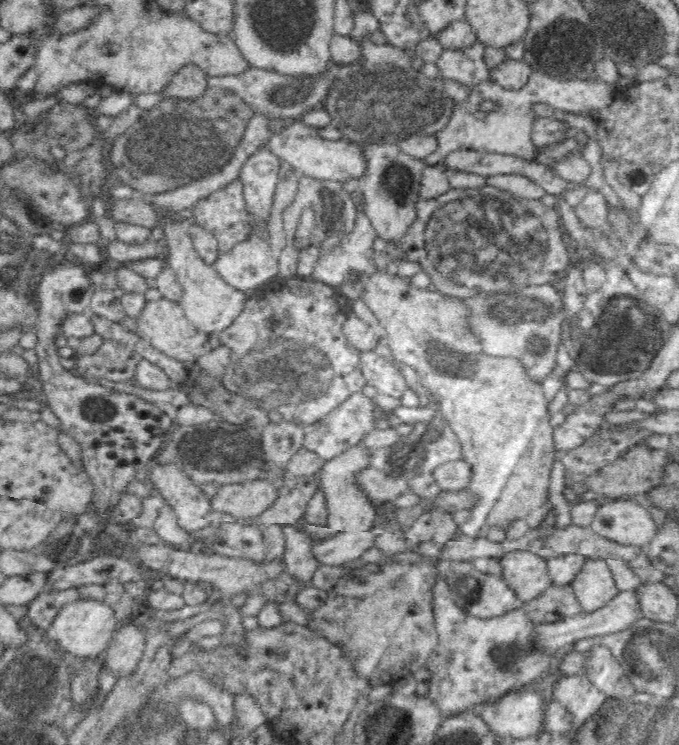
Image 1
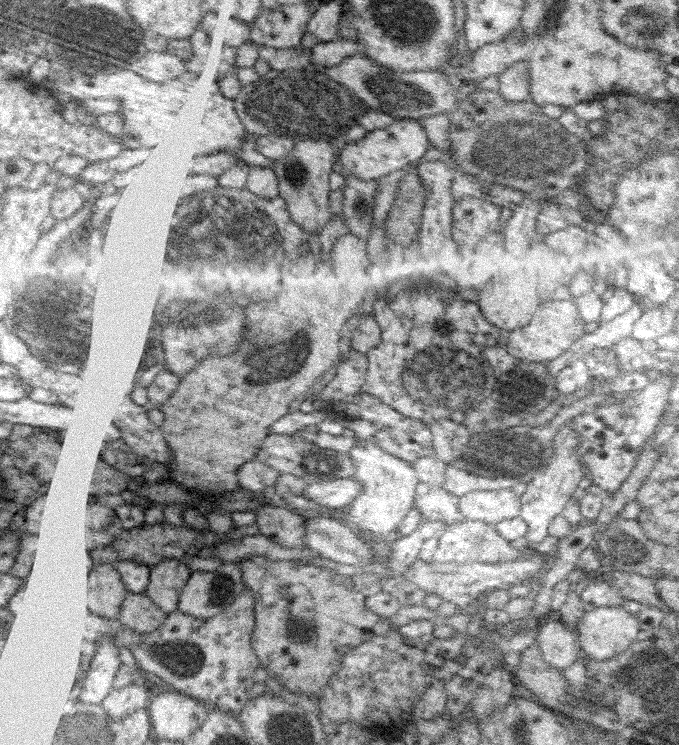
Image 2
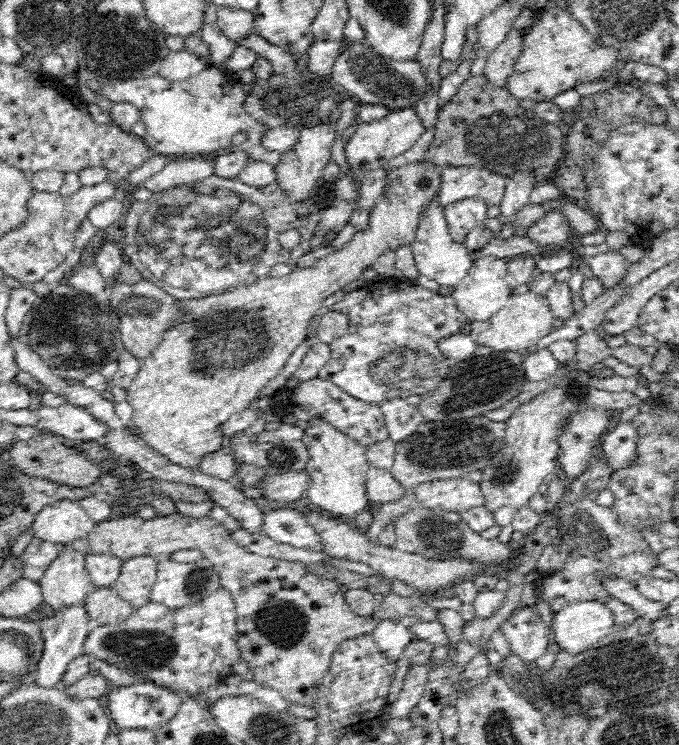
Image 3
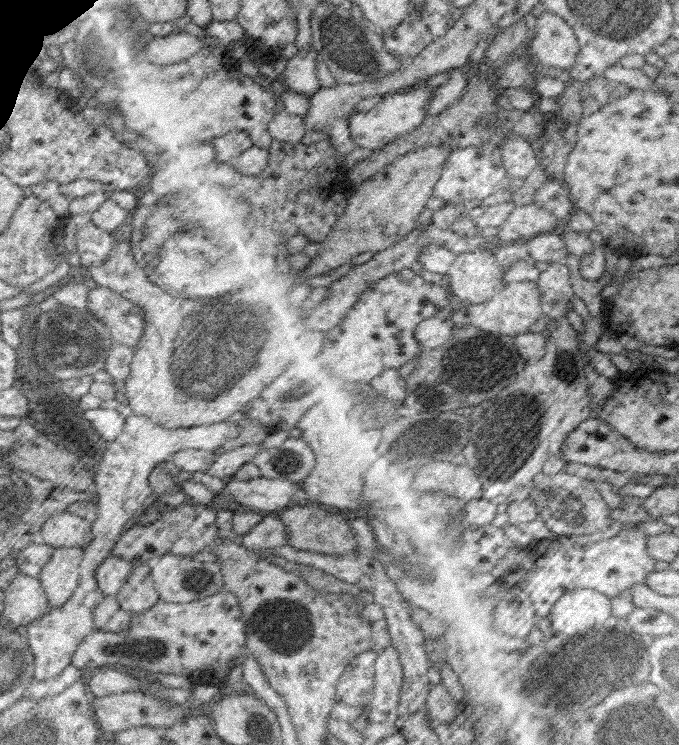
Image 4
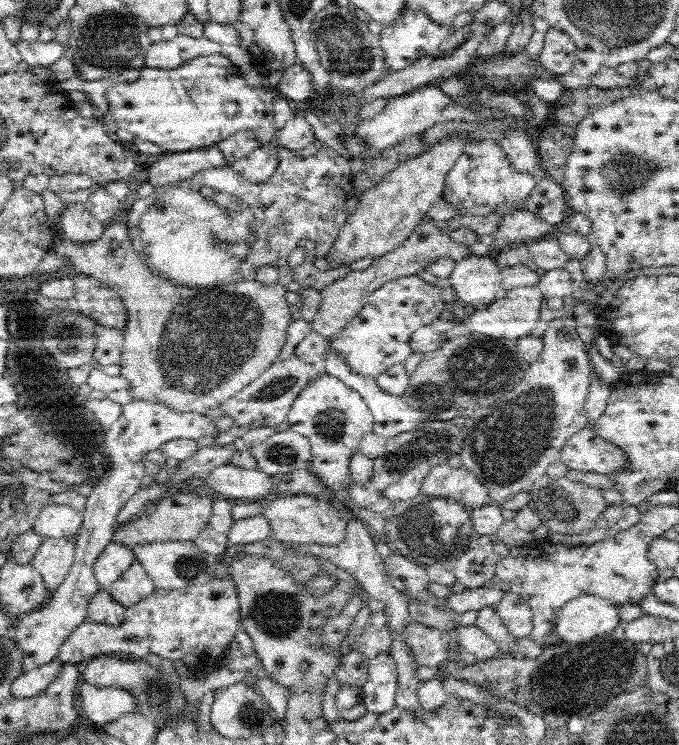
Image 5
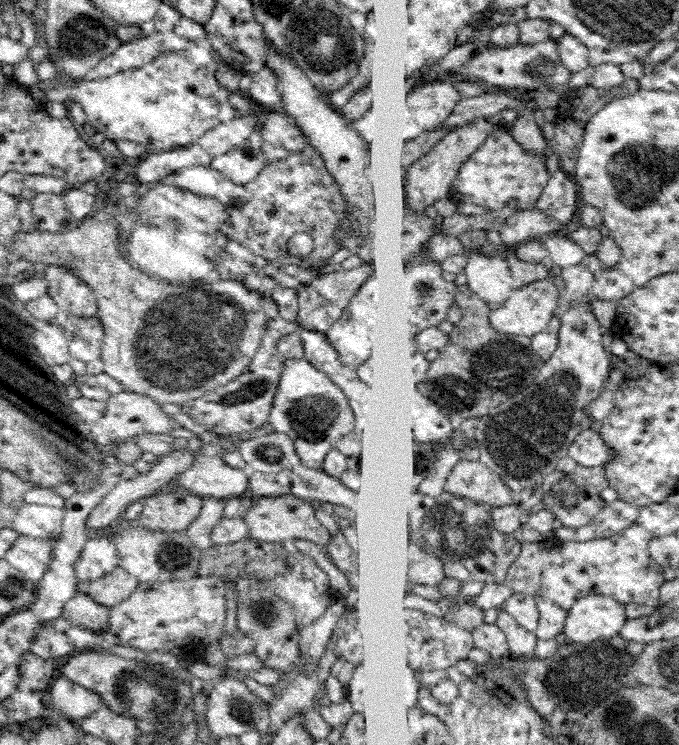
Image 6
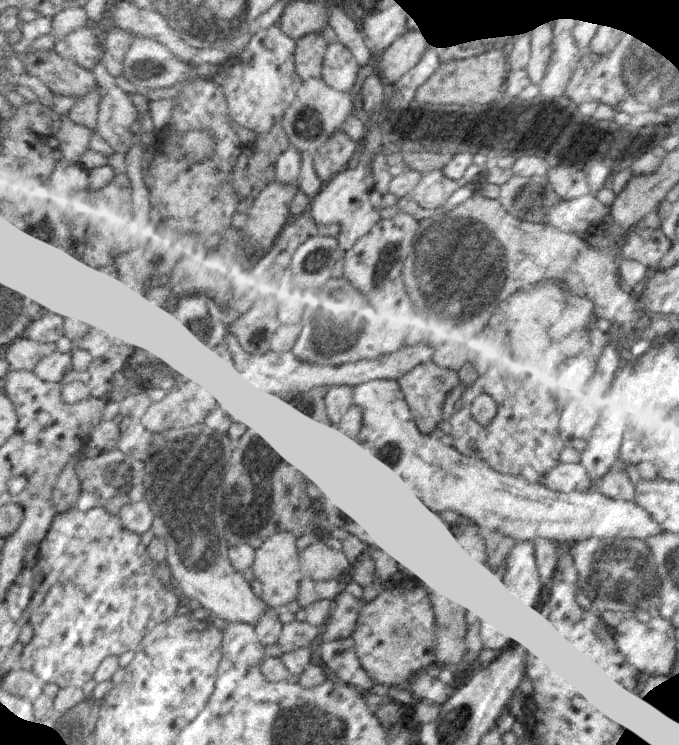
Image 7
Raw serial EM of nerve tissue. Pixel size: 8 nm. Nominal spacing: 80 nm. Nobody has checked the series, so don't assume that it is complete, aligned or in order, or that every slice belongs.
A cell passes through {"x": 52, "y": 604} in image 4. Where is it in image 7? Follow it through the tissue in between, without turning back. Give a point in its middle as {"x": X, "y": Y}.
{"x": 379, "y": 30}

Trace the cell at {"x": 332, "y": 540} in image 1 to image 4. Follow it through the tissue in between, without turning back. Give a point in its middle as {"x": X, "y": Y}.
{"x": 270, "y": 534}

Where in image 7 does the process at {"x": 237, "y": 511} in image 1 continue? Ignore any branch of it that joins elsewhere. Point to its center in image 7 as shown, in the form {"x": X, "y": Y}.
{"x": 188, "y": 405}

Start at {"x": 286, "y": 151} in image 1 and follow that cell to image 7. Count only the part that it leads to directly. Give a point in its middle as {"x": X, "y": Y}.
{"x": 519, "y": 590}

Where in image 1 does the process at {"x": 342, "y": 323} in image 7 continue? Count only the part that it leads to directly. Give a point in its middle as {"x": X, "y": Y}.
{"x": 349, "y": 516}

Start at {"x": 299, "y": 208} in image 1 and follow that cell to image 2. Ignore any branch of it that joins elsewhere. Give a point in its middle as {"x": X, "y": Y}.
{"x": 359, "y": 195}

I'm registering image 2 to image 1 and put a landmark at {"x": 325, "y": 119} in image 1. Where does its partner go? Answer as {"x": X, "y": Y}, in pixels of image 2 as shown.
{"x": 367, "y": 122}

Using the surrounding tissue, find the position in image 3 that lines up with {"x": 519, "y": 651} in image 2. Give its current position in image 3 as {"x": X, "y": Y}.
{"x": 496, "y": 648}

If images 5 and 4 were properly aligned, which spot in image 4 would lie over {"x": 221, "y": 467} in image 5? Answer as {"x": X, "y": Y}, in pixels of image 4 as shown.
{"x": 225, "y": 475}

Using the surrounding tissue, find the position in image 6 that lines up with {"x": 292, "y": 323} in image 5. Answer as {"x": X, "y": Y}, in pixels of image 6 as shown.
{"x": 278, "y": 323}

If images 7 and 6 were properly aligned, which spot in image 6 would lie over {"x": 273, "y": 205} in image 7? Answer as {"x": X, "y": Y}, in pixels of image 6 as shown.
{"x": 257, "y": 520}

